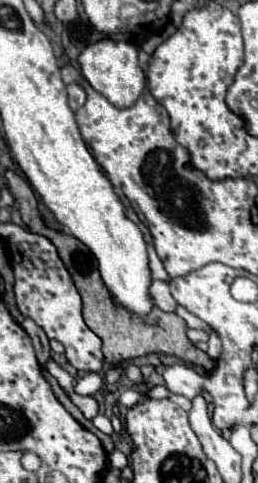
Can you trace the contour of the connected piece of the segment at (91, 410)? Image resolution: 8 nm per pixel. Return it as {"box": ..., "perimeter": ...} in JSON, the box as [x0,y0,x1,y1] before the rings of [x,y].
{"box":[69,393,99,419],"perimeter":[[[71,393],[69,395],[71,401],[81,409],[81,413],[87,417],[87,419],[93,419],[97,413],[99,413],[99,405],[93,397],[83,397],[83,395],[77,395],[77,393]]]}

